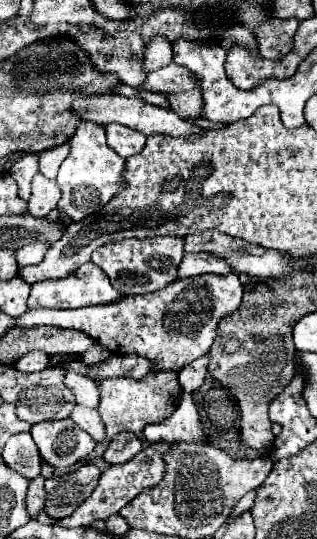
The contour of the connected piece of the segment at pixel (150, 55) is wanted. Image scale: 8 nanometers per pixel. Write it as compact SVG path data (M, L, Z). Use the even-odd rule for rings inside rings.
M157 34L157 36L153 38L153 42L147 44L147 48L145 48L143 70L145 70L145 72L159 70L159 68L167 66L171 60L173 60L173 54L169 52L169 42L167 42L167 38L163 38L161 34Z

